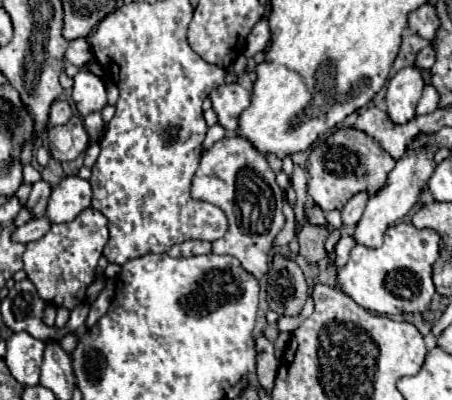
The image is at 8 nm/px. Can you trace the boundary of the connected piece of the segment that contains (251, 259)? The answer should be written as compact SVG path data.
M240 135L224 137L222 141L212 145L212 149L204 151L200 167L192 179L192 197L218 205L228 215L230 227L222 239L212 243L212 253L232 255L248 273L252 273L254 277L262 277L268 271L268 251L272 249L276 235L286 223L286 217L282 213L282 191L276 183L276 173L270 169L266 157L262 153L256 153L256 149L252 149L252 145L248 145L248 141L244 141L244 137Z

